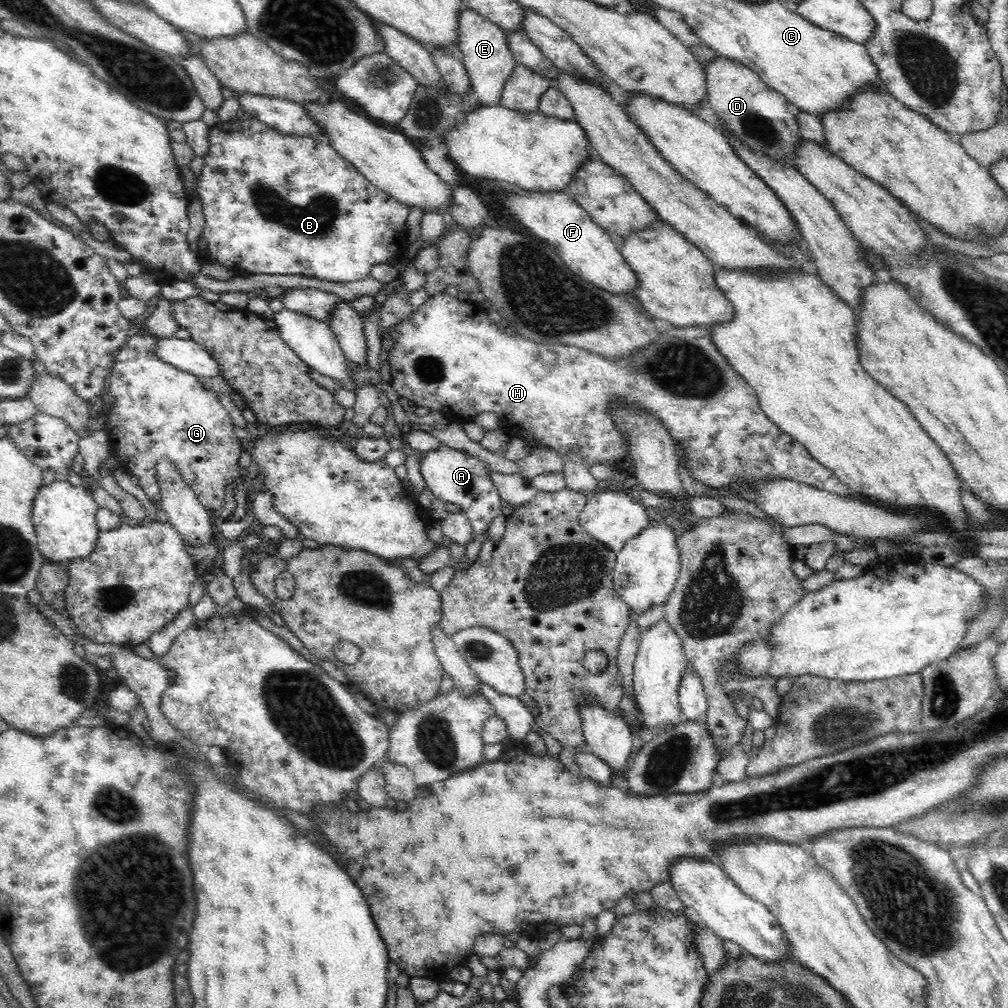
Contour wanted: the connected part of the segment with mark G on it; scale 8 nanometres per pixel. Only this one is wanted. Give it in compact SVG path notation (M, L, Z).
M136 334L114 356L106 387L114 401L111 410L107 411L109 423L105 428L111 440L111 448L119 460L120 468L130 475L139 476L138 485L153 504L161 500L155 462L167 458L176 465L176 470L204 507L210 511L220 510L225 503L225 487L240 478L246 478L246 470L242 471L238 465L238 458L243 451L242 442L234 433L232 419L220 403L218 395L210 387L203 385L201 378L160 360L155 354L158 342L158 338L152 335Z

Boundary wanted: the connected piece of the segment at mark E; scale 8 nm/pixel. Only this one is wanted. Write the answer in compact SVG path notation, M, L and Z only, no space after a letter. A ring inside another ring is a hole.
M471 8L461 10L457 27L459 34L457 45L462 51L463 64L472 83L471 97L481 106L499 105L506 82L517 64L509 49L505 30Z

